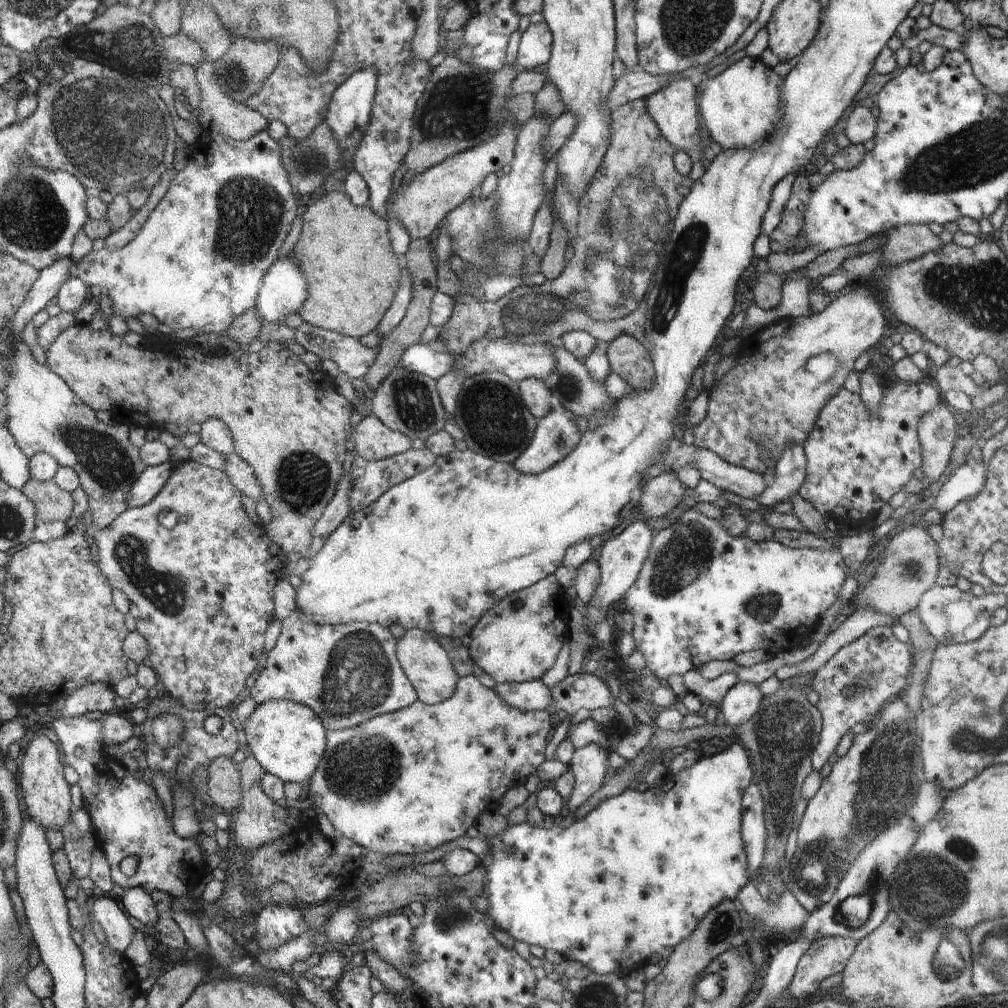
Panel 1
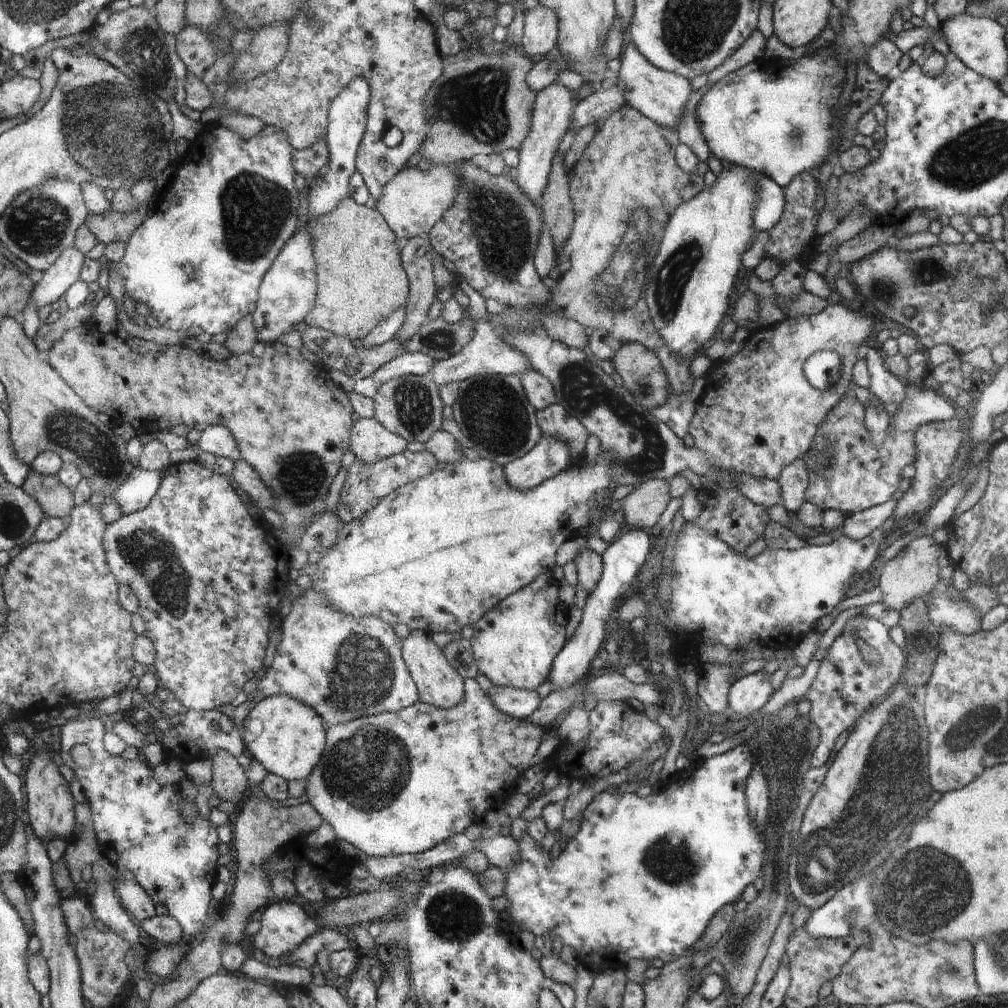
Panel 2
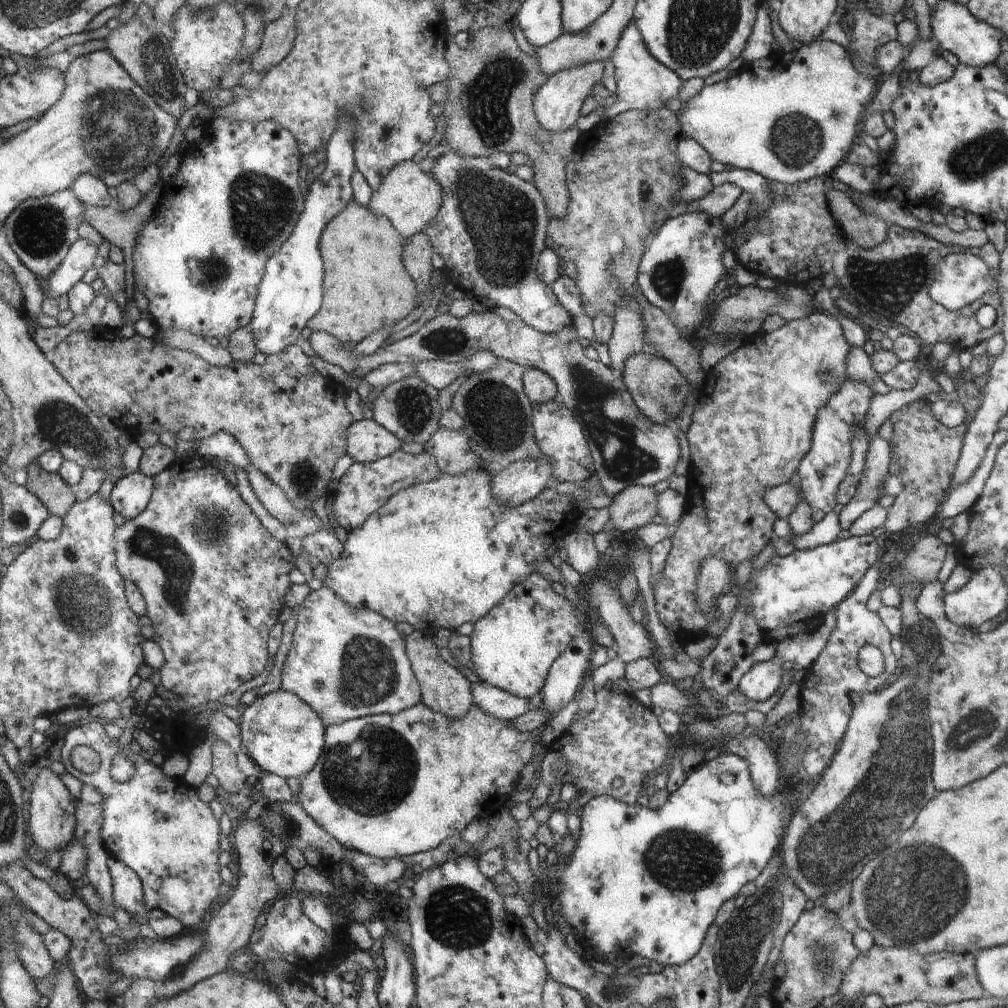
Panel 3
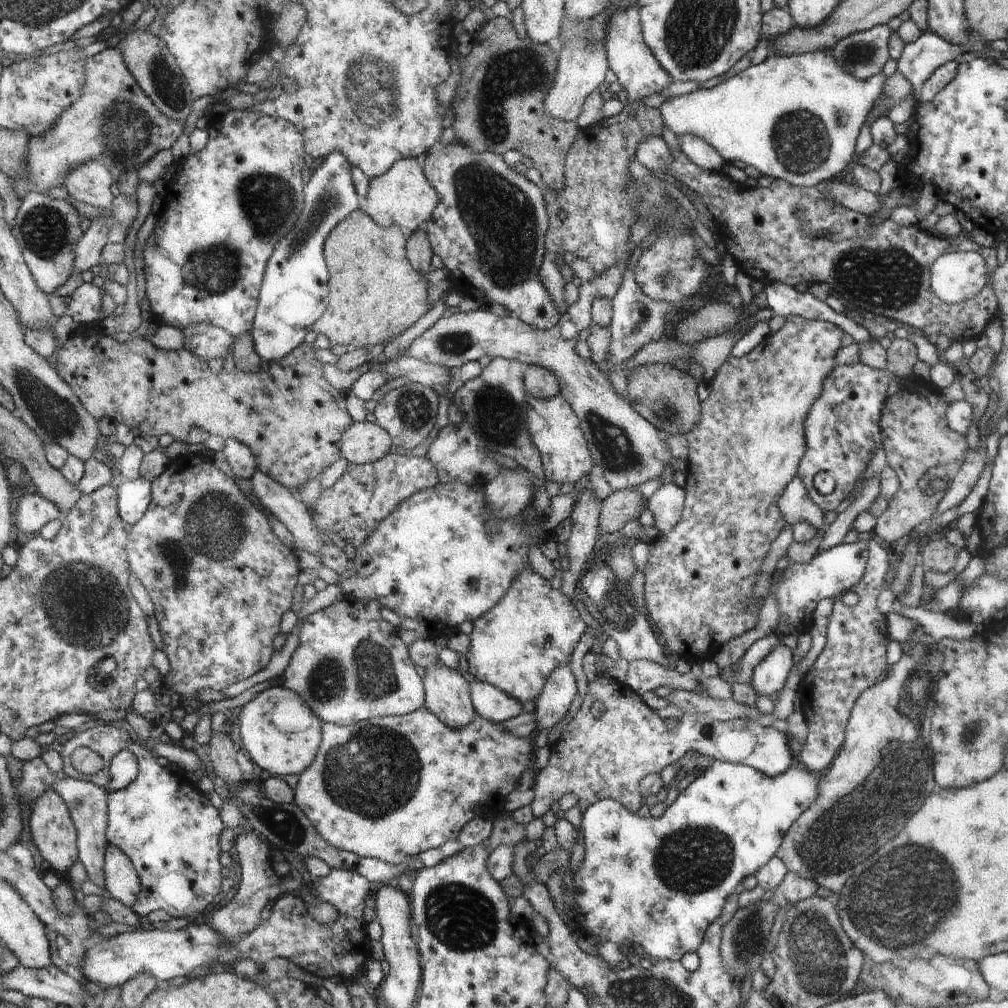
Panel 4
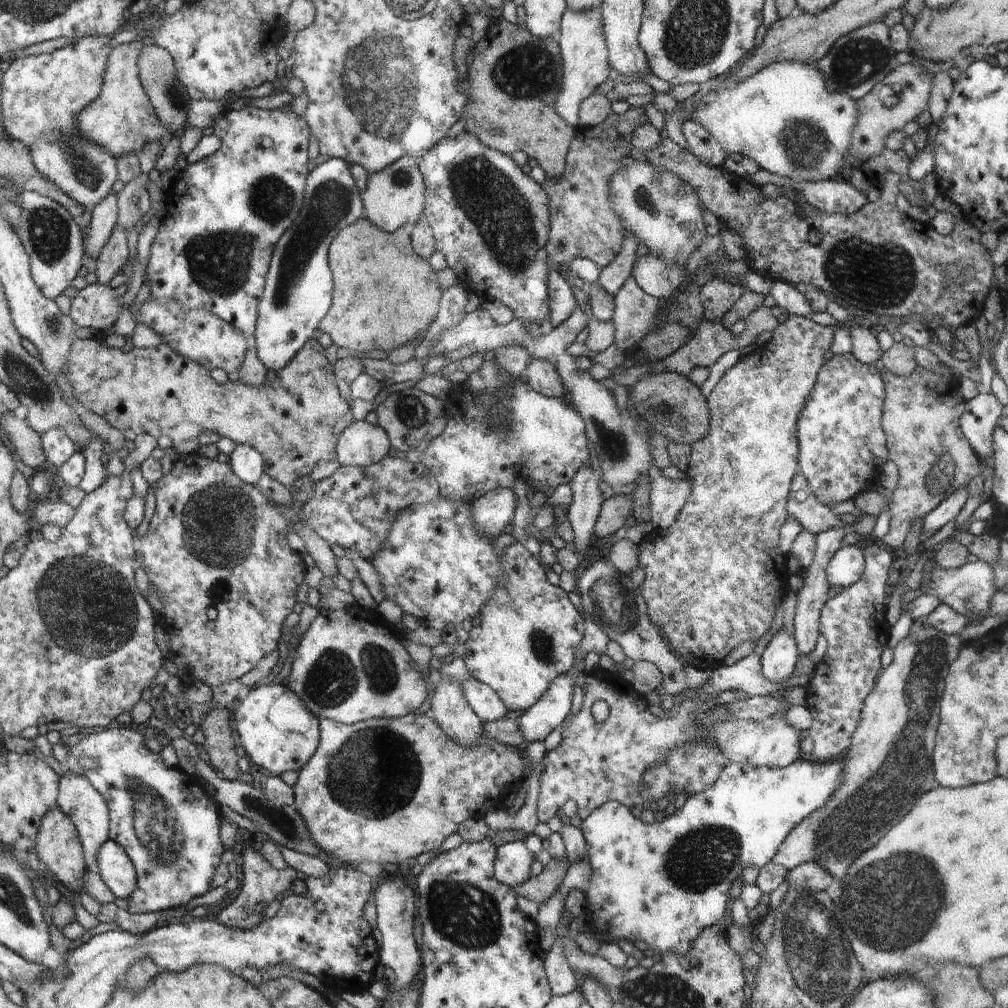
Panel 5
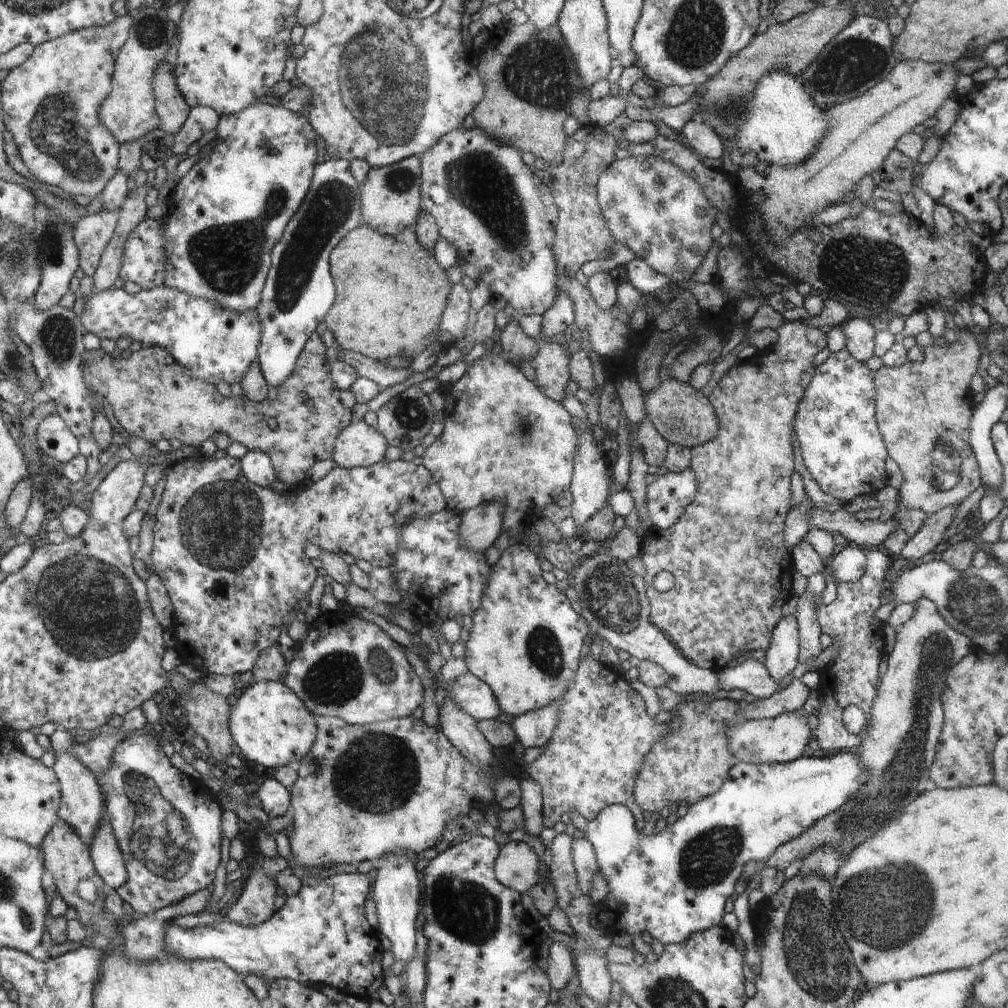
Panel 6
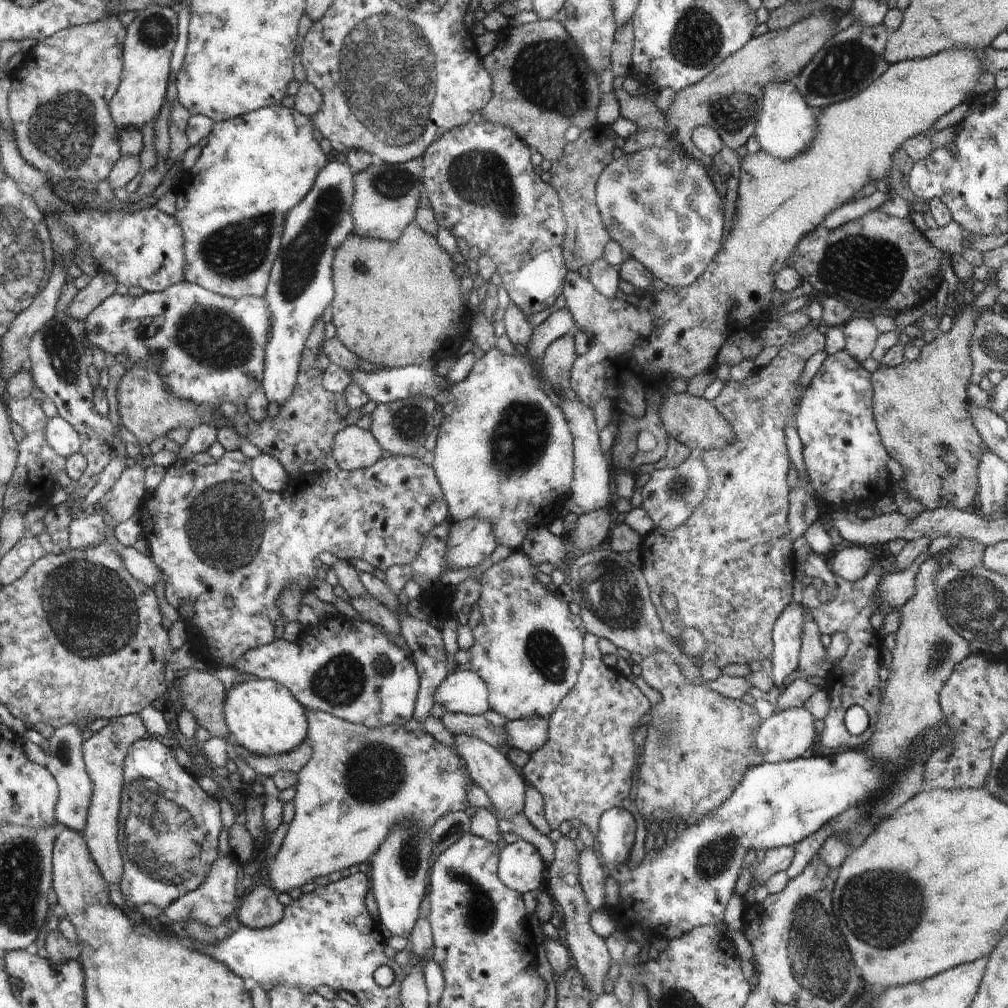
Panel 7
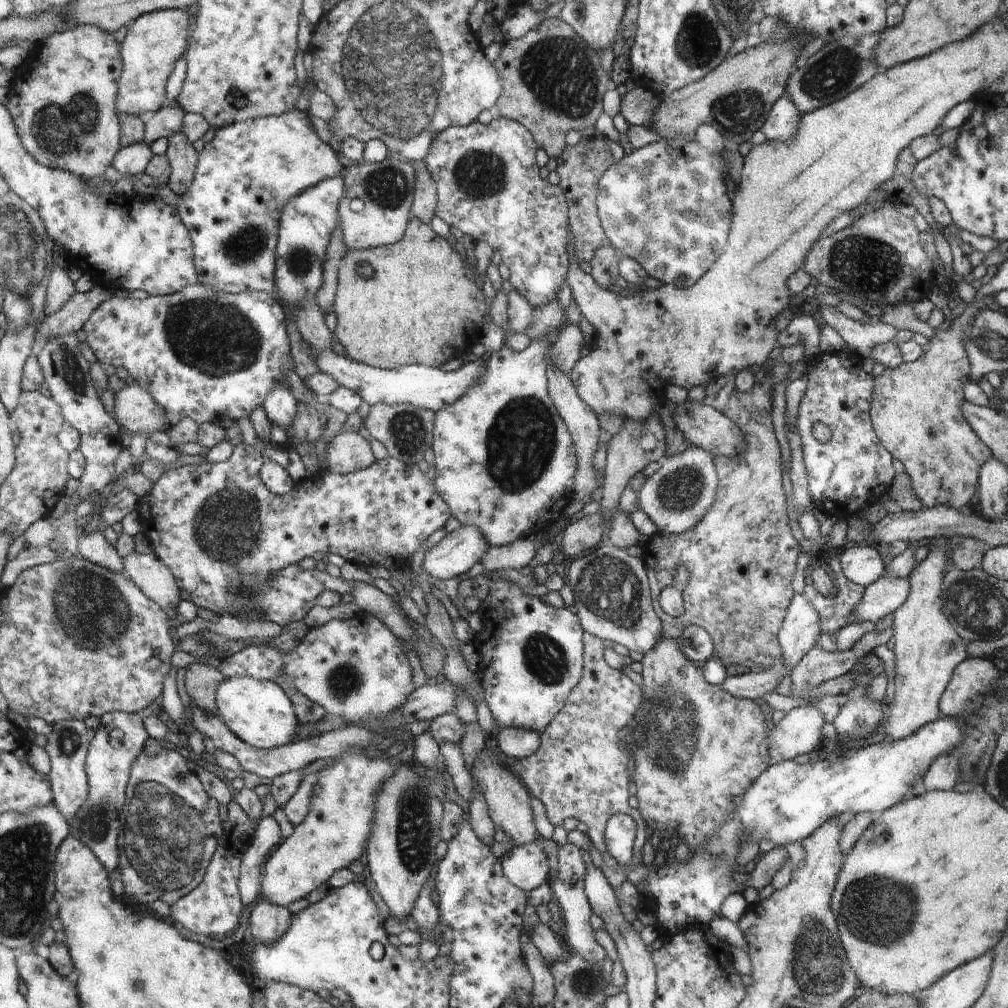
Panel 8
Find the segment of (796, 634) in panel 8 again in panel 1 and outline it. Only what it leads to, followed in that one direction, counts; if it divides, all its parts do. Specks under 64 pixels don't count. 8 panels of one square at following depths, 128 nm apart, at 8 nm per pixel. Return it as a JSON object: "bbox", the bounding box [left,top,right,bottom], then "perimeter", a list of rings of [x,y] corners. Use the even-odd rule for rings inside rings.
{"bbox":[719,682,764,727],"perimeter":[[[743,682],[736,683],[730,688],[719,708],[721,721],[733,727],[748,723],[760,710],[764,699],[759,686],[759,684]]]}

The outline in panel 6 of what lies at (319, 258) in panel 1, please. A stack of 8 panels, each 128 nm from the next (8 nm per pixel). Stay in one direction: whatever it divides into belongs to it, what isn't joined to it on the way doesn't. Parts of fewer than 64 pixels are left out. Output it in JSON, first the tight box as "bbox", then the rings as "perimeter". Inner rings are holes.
{"bbox":[323,224,452,362],"perimeter":[[[362,224],[354,228],[341,243],[336,244],[329,257],[329,264],[334,285],[338,284],[338,290],[334,305],[328,310],[323,321],[343,351],[353,351],[382,362],[394,356],[414,359],[432,342],[438,340],[440,318],[452,286],[446,271],[437,265],[433,252],[424,252],[422,248],[424,246],[418,241],[417,229],[414,226],[407,227],[401,235],[387,236]]]}

